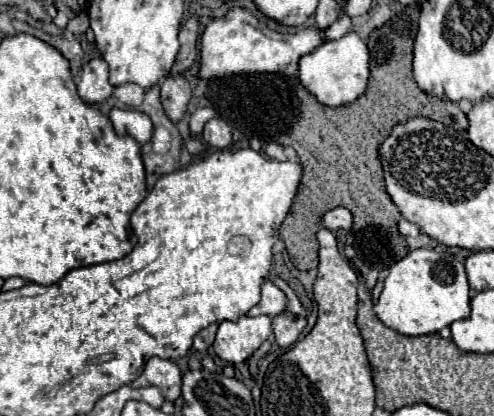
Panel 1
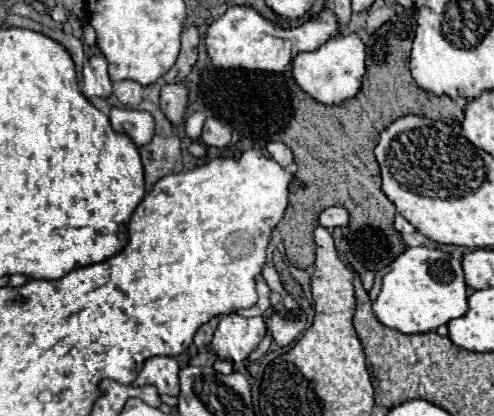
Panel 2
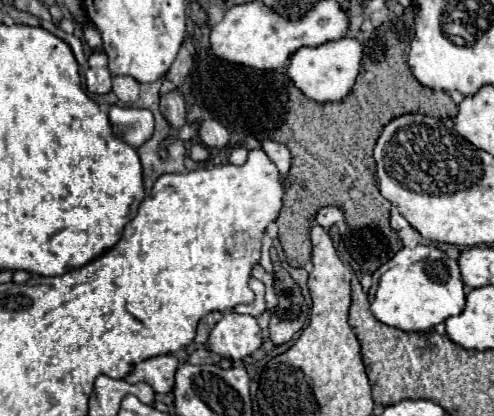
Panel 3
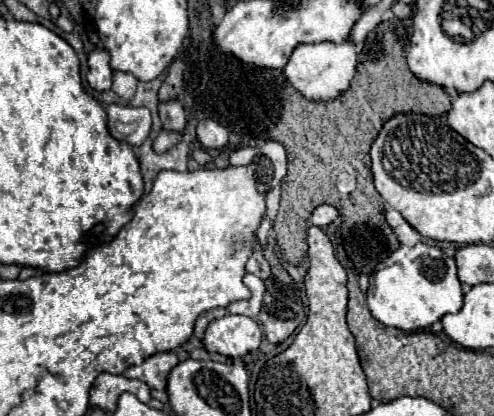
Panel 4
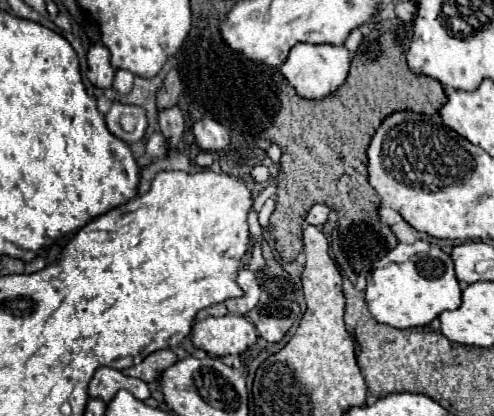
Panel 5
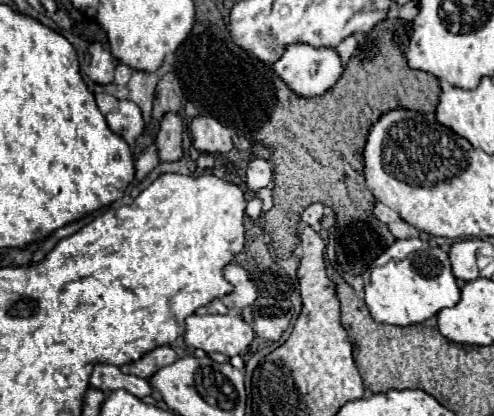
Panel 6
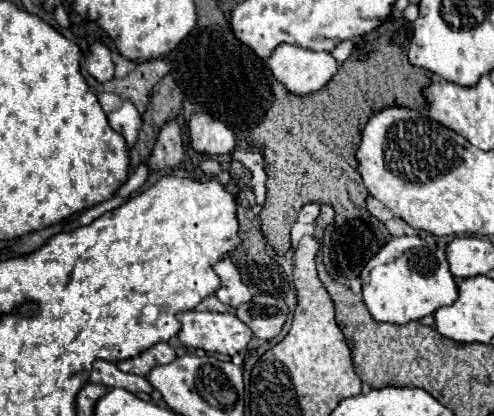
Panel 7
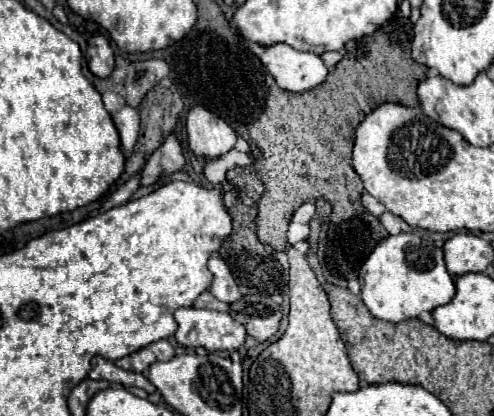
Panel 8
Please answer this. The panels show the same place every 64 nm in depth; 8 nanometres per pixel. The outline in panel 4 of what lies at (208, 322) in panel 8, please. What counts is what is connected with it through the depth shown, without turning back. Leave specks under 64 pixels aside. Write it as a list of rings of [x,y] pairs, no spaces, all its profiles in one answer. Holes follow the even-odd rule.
[[[226,314],[206,328],[204,348],[210,354],[222,354],[226,358],[240,358],[260,346],[262,328],[248,316]]]

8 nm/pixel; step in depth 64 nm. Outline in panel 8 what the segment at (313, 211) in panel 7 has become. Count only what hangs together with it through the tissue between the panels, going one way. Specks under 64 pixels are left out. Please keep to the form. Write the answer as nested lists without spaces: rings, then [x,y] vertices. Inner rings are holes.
[[[308,202],[306,206],[300,206],[296,212],[294,212],[294,218],[292,218],[292,222],[302,222],[302,224],[308,224],[310,220],[312,220],[312,216],[314,216],[314,204],[312,202]]]

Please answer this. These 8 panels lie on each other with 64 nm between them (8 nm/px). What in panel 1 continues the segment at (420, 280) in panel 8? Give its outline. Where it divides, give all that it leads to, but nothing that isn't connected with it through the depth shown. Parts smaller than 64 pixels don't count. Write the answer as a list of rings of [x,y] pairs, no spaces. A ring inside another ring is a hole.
[[[432,248],[412,250],[406,258],[384,272],[384,290],[374,306],[376,316],[392,330],[406,336],[436,334],[456,320],[470,316],[470,286],[460,264],[452,254]]]

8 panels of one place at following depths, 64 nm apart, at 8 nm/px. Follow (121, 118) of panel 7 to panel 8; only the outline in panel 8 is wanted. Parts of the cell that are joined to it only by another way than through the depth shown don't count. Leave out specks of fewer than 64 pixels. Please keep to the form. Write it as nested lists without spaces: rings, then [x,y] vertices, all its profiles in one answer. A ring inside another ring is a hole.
[[[124,106],[120,108],[118,112],[112,114],[112,120],[114,120],[114,126],[120,134],[120,140],[122,140],[122,152],[124,154],[130,154],[136,140],[138,140],[138,134],[140,134],[140,116],[138,112],[132,108],[132,106]]]

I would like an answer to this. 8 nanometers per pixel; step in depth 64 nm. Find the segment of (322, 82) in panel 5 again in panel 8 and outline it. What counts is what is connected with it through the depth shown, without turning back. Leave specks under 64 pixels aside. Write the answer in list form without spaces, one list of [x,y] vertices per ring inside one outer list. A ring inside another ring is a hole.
[[[246,42],[246,44],[262,60],[262,64],[274,76],[274,80],[278,82],[278,86],[284,88],[284,90],[288,90],[288,92],[308,92],[308,90],[312,90],[314,86],[322,84],[328,78],[330,70],[328,70],[328,66],[324,64],[324,60],[318,54],[300,52],[300,50],[294,50],[288,44],[274,44],[274,46],[268,46],[268,48],[252,44],[252,42]]]

